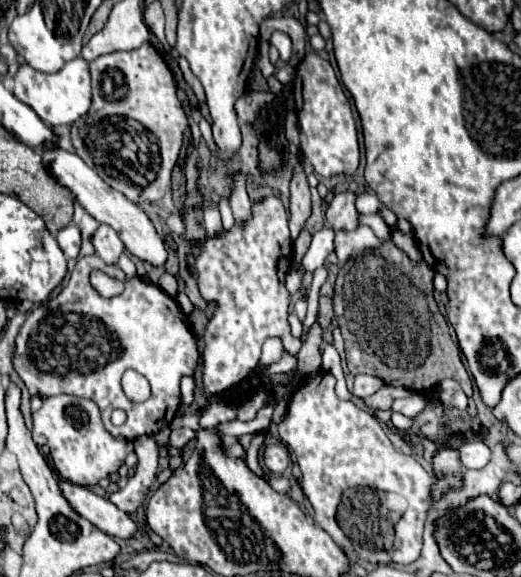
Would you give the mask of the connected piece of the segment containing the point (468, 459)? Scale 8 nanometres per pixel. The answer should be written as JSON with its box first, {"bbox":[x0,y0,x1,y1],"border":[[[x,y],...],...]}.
{"bbox":[459,442,491,470],"border":[[[467,442],[459,448],[461,452],[461,460],[467,468],[473,468],[473,470],[479,470],[479,468],[485,468],[491,460],[491,450],[485,442]]]}

